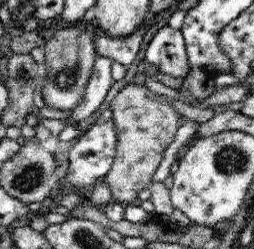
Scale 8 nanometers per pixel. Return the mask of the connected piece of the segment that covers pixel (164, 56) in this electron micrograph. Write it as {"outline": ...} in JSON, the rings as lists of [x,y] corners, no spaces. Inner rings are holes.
{"outline":[[[168,25],[159,29],[147,45],[146,61],[164,75],[176,79],[187,77],[191,66],[182,31]]]}

